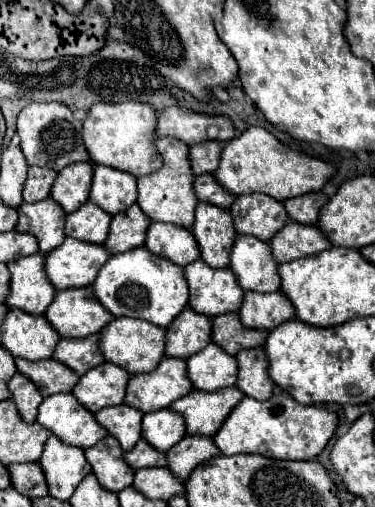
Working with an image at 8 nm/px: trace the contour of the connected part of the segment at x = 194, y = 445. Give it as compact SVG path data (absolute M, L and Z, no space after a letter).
M195 435L195 439L185 437L167 451L167 469L179 481L187 481L191 467L203 463L203 459L211 459L211 455L219 455L219 449L211 439L199 439L199 435Z

